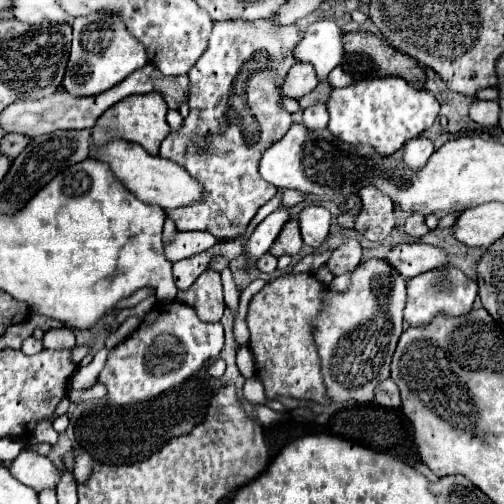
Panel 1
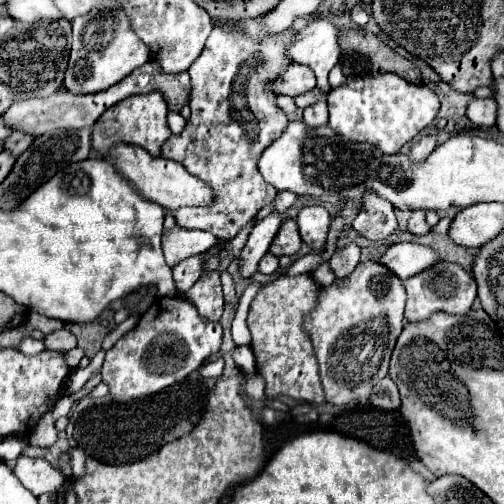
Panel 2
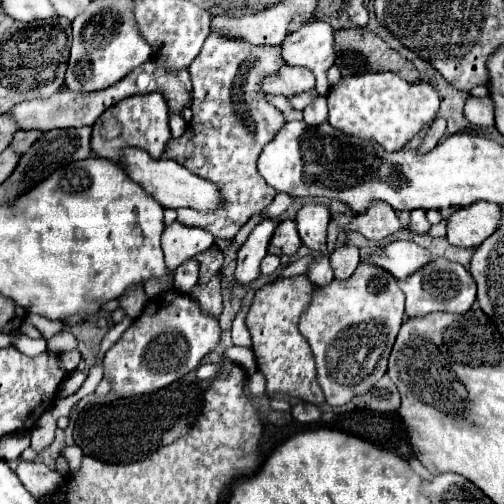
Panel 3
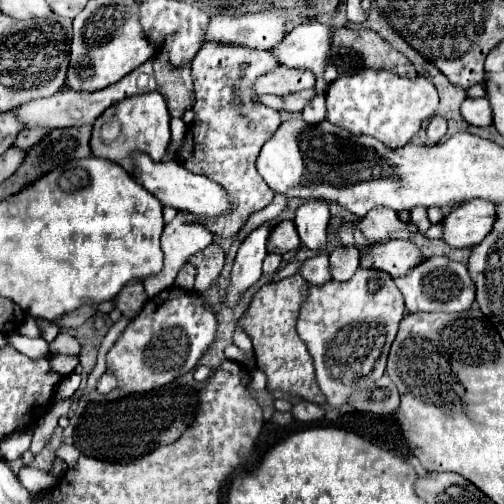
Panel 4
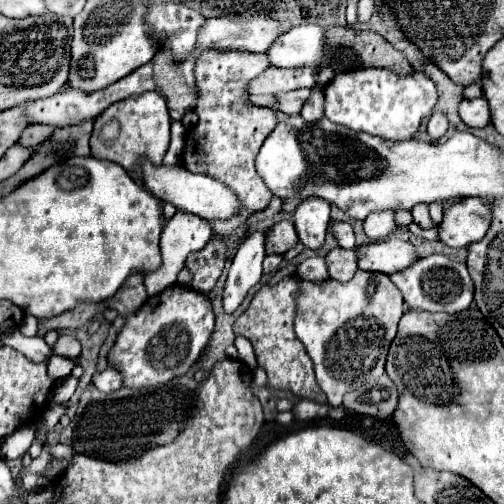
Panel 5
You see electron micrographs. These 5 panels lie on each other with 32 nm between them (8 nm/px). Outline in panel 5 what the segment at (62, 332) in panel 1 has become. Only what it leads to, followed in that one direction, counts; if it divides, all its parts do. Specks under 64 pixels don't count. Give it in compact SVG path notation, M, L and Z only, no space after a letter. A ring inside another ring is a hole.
M60 334L56 344L52 346L52 352L68 356L68 358L78 358L80 356L80 342L70 334Z

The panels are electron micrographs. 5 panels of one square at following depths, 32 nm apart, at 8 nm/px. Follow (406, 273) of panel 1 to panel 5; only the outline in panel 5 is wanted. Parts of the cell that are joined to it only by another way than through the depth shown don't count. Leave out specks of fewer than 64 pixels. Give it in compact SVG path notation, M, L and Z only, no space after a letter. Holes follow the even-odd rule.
M386 238L380 242L364 244L356 248L358 252L358 268L370 272L396 274L408 268L418 260L416 248L400 238Z

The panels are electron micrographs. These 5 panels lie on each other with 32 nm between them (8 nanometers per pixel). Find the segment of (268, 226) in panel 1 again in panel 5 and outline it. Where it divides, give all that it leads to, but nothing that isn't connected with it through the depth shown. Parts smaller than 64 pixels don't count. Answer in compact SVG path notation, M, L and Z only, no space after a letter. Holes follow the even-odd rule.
M256 230L246 236L246 240L240 244L224 288L224 310L234 312L238 304L244 300L246 292L256 286L262 278L262 260L266 256L264 252L266 242L266 230Z

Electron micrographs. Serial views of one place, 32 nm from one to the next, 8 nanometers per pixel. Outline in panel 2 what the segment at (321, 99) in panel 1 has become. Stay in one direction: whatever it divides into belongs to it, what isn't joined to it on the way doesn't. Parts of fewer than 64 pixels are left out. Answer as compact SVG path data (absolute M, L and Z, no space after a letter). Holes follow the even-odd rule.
M314 88L312 92L306 92L306 94L302 94L302 96L296 96L294 98L294 102L296 102L296 106L298 108L306 108L306 106L310 106L310 104L314 104L316 100L320 100L320 96L328 96L328 92L320 92L320 88Z

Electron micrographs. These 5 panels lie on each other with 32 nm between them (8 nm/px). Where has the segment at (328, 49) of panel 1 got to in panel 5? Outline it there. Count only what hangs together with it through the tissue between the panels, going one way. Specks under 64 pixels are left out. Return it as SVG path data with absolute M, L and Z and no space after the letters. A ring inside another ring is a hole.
M300 24L290 32L282 34L268 56L278 68L302 68L310 66L316 74L322 68L322 58L326 50L326 28L320 24Z

